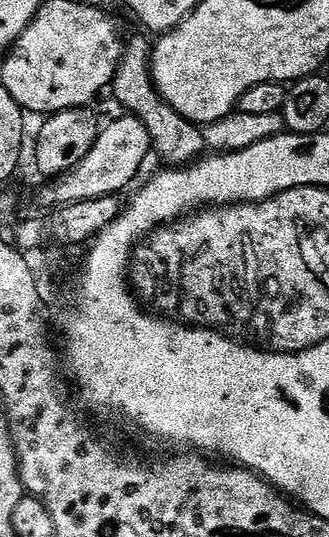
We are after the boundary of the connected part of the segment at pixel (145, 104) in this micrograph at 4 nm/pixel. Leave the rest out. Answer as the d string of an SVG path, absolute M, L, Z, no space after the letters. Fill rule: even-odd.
M129 39L123 49L122 58L118 62L118 69L114 71L112 91L114 98L123 106L127 115L138 118L146 128L150 137L150 149L158 158L170 168L185 168L197 163L198 159L207 153L208 147L202 127L196 122L189 122L180 112L176 112L160 96L154 87L154 78L150 75L150 55L152 53L151 39Z

